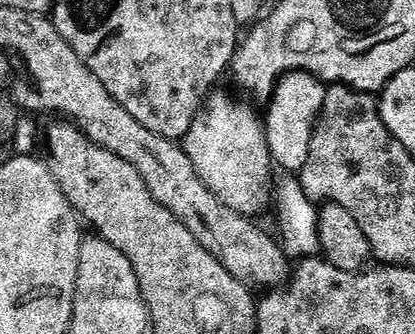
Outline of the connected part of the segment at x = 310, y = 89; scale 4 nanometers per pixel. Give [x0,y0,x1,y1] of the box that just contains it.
[265,70,327,173]

